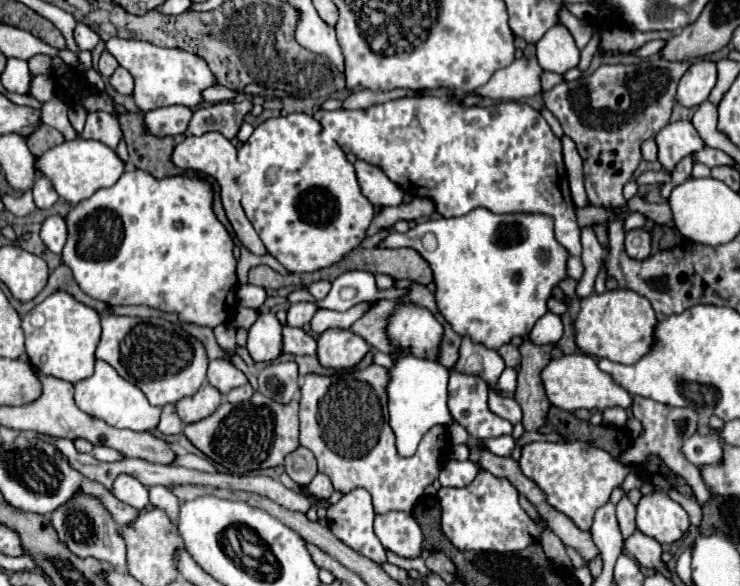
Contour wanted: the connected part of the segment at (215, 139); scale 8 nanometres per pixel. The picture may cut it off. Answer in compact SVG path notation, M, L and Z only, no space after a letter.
M208 132L208 134L202 134L202 136L188 136L182 144L178 144L174 148L174 154L172 154L172 162L182 168L182 170L194 170L194 172L200 172L204 176L210 176L218 182L220 186L220 198L222 198L222 204L224 204L224 210L226 210L226 216L238 236L238 240L252 252L252 254L258 254L258 256L264 256L266 254L266 248L260 240L260 236L256 234L256 230L252 228L250 220L246 218L242 206L240 206L240 190L236 186L236 178L238 178L238 160L236 160L236 148L234 144L224 138L222 134L216 134L216 132Z

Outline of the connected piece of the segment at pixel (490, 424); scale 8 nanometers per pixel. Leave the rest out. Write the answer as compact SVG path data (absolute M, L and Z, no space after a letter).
M450 372L450 382L448 382L448 410L450 410L452 418L468 430L468 434L472 436L472 440L478 442L480 450L486 450L486 446L482 444L482 440L504 436L504 434L512 434L512 424L508 420L504 420L504 418L500 418L500 416L496 416L496 414L490 412L490 408L488 408L488 384L480 376Z

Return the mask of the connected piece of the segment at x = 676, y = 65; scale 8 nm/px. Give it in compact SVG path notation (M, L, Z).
M652 56L642 60L640 64L630 64L630 66L604 64L588 76L580 76L574 82L560 82L554 88L542 92L544 106L558 118L564 134L576 142L576 148L584 160L584 186L586 186L590 204L610 206L610 208L622 208L626 204L622 196L622 186L628 180L632 180L634 170L642 160L640 144L652 138L660 128L668 124L678 80L690 66L692 66L690 60L670 62L670 60L664 60L662 56Z

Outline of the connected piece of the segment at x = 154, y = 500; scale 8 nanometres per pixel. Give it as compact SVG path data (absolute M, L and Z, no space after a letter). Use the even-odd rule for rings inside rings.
M161 485L150 488L150 504L166 510L168 516L176 522L180 512L179 500L168 488Z

